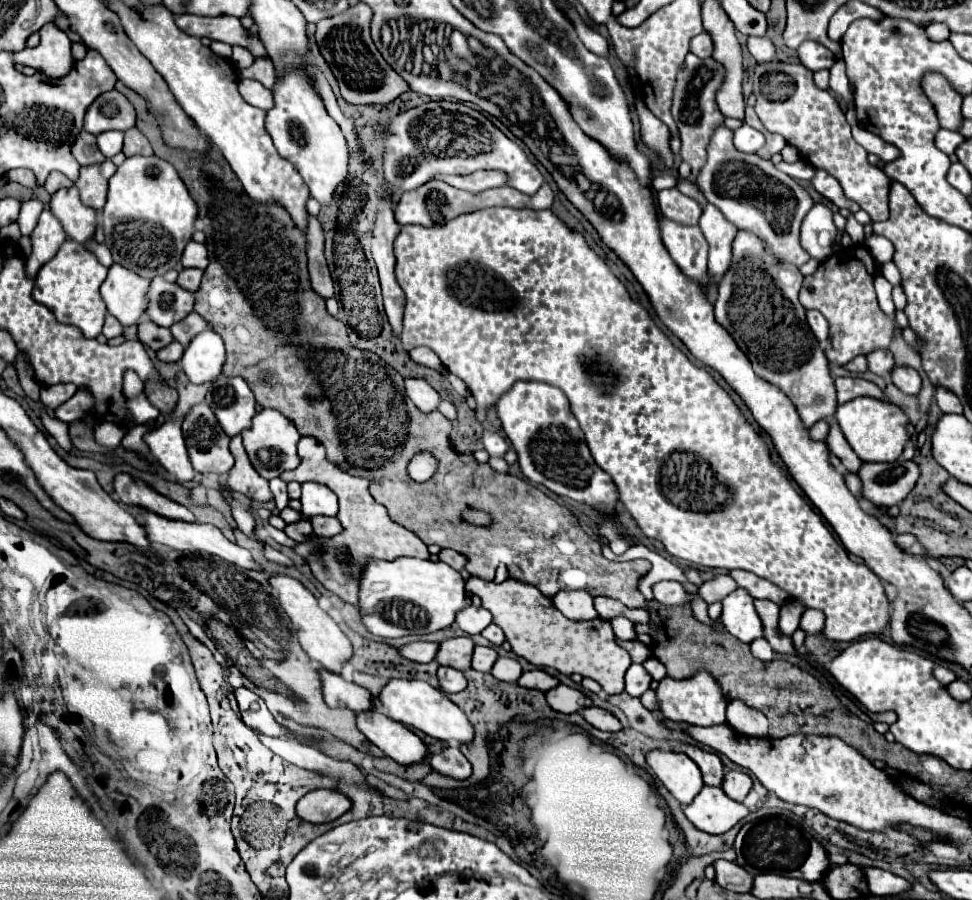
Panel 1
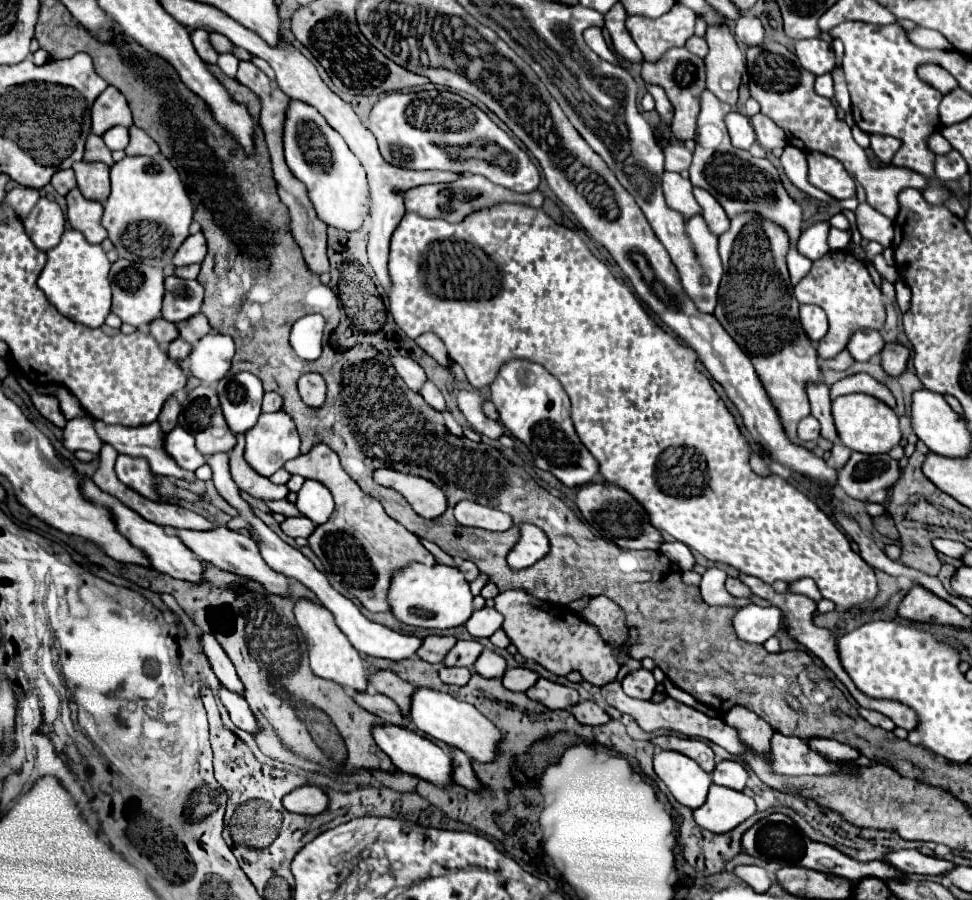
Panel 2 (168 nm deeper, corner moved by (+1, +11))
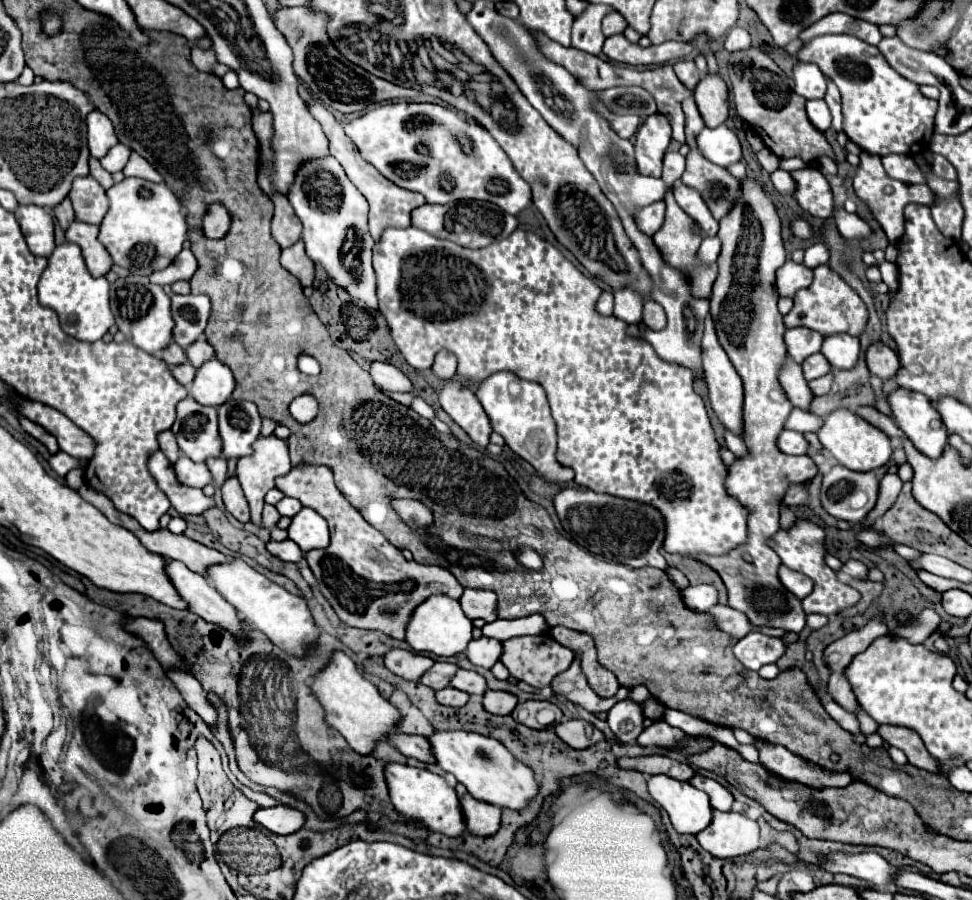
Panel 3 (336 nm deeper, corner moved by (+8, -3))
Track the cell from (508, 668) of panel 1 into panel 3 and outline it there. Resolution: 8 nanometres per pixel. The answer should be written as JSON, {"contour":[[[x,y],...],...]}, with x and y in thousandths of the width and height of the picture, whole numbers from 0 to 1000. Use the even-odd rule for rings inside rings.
{"contour":[[[471,744],[471,749],[465,753],[463,762],[471,764],[475,769],[481,769],[484,773],[498,773],[498,769],[502,764],[500,753],[488,744]]]}

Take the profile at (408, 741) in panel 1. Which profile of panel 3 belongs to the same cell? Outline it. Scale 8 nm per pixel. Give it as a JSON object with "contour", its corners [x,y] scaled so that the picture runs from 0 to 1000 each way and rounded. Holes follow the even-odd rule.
{"contour":[[[401,847],[395,853],[395,858],[397,858],[403,893],[414,907],[434,913],[440,922],[455,924],[459,929],[471,929],[479,922],[479,913],[475,907],[475,896],[471,891],[469,878],[461,873],[461,869],[453,860],[447,860],[442,856],[434,856],[422,849],[409,849],[409,847]]]}

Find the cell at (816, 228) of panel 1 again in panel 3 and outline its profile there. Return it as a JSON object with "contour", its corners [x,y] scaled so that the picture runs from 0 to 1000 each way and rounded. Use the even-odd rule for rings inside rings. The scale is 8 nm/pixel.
{"contour":[[[809,289],[805,298],[798,302],[798,318],[802,329],[817,329],[823,320],[833,318],[835,313],[835,298],[829,293],[821,293],[817,289]]]}

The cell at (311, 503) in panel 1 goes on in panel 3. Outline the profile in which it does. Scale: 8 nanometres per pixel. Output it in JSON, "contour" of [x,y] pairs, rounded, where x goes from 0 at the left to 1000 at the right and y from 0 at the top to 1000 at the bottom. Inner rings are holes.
{"contour":[[[313,562],[296,584],[296,598],[300,598],[311,613],[321,609],[335,609],[340,602],[337,580],[321,564]]]}

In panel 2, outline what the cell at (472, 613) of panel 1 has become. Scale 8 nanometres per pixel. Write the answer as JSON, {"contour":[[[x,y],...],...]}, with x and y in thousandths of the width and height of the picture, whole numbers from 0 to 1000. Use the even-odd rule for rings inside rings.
{"contour":[[[497,676],[497,678],[487,680],[478,698],[483,700],[487,709],[505,709],[507,702],[515,698],[515,693],[517,693],[517,684],[509,676]]]}

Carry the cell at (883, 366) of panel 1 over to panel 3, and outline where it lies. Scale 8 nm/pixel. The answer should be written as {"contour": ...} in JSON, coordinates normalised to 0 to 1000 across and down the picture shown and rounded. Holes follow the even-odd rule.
{"contour":[[[858,371],[848,376],[844,391],[852,398],[856,409],[877,411],[885,398],[885,378],[872,371]]]}

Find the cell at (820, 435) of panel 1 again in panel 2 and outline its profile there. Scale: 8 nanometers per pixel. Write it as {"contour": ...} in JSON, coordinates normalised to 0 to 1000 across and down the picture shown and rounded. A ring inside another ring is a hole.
{"contour":[[[830,462],[830,464],[826,464],[824,469],[822,469],[822,473],[820,473],[820,484],[824,487],[824,489],[841,489],[843,487],[843,469],[841,469],[841,464],[836,464],[836,462]]]}

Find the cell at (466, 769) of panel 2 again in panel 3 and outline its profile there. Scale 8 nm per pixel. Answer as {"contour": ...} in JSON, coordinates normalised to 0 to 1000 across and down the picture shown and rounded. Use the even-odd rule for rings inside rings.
{"contour":[[[469,871],[469,880],[475,893],[475,902],[479,907],[481,922],[486,927],[496,927],[496,929],[508,927],[514,918],[514,898],[486,887],[486,882],[479,880],[479,873],[475,871]]]}

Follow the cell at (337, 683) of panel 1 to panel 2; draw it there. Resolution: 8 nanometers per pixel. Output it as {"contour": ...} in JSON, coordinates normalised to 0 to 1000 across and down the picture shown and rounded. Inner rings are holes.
{"contour":[[[365,769],[363,776],[365,776],[365,780],[367,780],[369,784],[373,784],[373,787],[380,789],[382,793],[390,796],[394,802],[406,804],[406,807],[417,807],[417,809],[419,809],[421,800],[415,798],[410,784],[408,784],[402,776],[398,776],[398,773],[394,773],[394,771],[384,771],[384,773],[380,773],[378,769]]]}

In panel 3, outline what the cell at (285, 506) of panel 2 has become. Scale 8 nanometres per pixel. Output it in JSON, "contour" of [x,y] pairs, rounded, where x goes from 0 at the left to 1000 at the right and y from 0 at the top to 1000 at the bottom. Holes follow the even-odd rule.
{"contour":[[[282,482],[278,484],[265,484],[261,496],[259,496],[259,504],[257,507],[251,507],[245,511],[245,520],[243,520],[243,529],[249,538],[249,544],[251,544],[251,551],[257,560],[257,576],[259,576],[259,582],[267,584],[270,582],[270,560],[272,560],[272,553],[276,542],[282,542],[282,531],[284,529],[290,529],[290,527],[296,527],[298,524],[298,507],[296,507],[296,491],[290,489],[290,487],[284,487]]]}

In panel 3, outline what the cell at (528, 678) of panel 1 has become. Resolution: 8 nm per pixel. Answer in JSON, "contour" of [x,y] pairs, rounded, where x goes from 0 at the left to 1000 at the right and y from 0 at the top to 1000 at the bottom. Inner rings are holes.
{"contour":[[[502,767],[498,771],[498,787],[506,793],[525,793],[529,789],[529,784],[533,782],[533,776],[525,769],[516,769],[516,767]]]}

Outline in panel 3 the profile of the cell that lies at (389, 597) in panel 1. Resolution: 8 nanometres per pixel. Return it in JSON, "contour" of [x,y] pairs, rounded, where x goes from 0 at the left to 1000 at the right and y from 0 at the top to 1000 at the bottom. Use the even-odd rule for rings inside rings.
{"contour":[[[453,658],[432,669],[422,682],[422,689],[418,696],[418,713],[428,724],[444,724],[449,729],[467,729],[471,724],[477,724],[484,711],[486,711],[486,689],[477,682],[471,667]]]}

